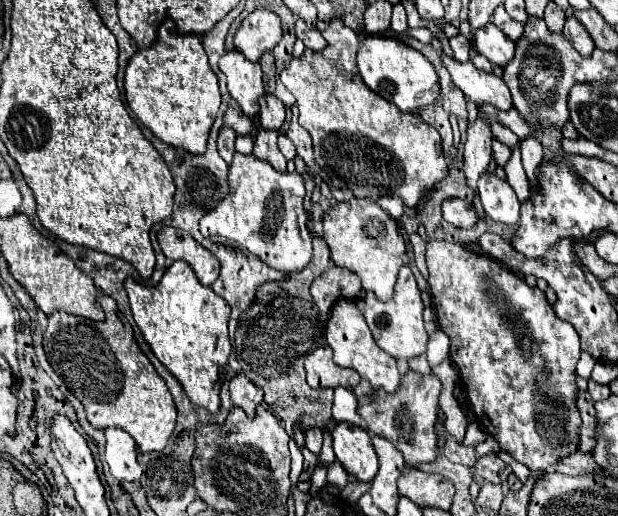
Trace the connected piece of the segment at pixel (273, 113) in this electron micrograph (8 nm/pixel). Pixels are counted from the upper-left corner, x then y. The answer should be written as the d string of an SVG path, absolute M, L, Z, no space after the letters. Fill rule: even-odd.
M265 94L259 100L259 122L265 130L281 130L283 122L285 122L285 106L279 98L275 98L273 94Z

